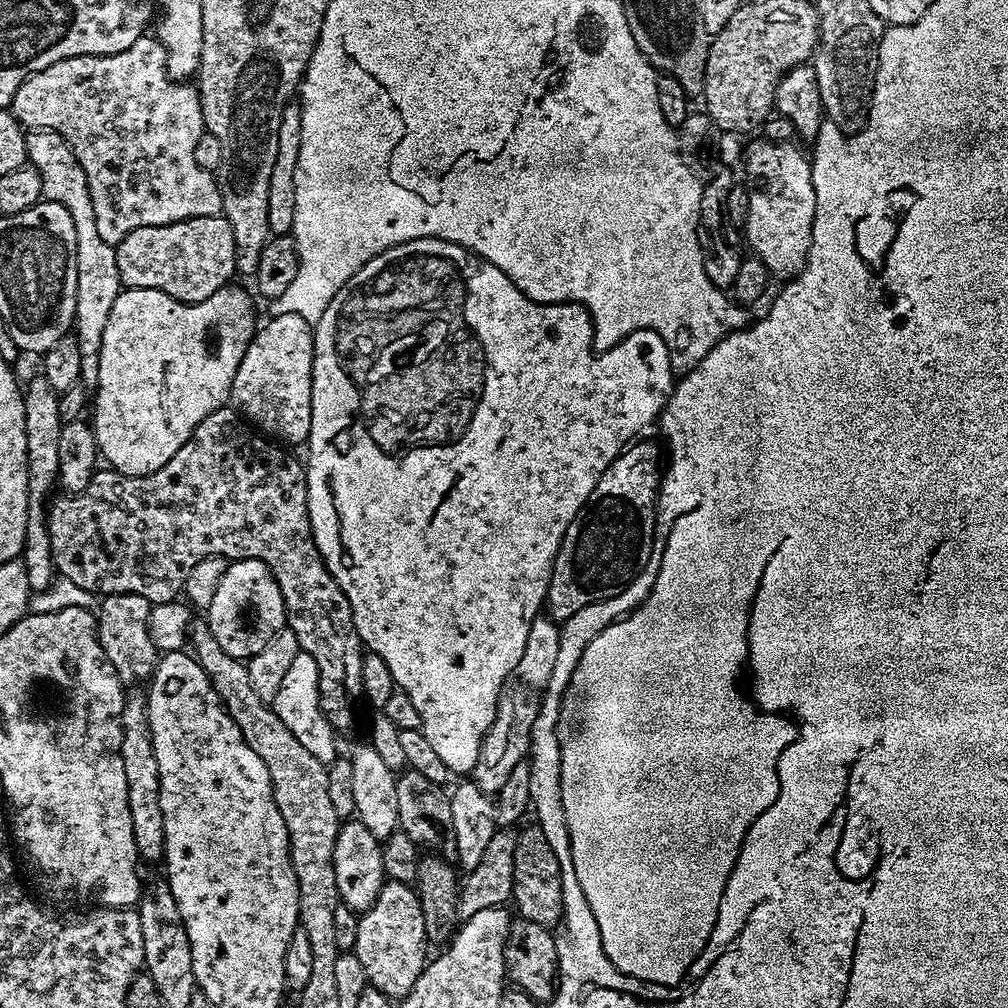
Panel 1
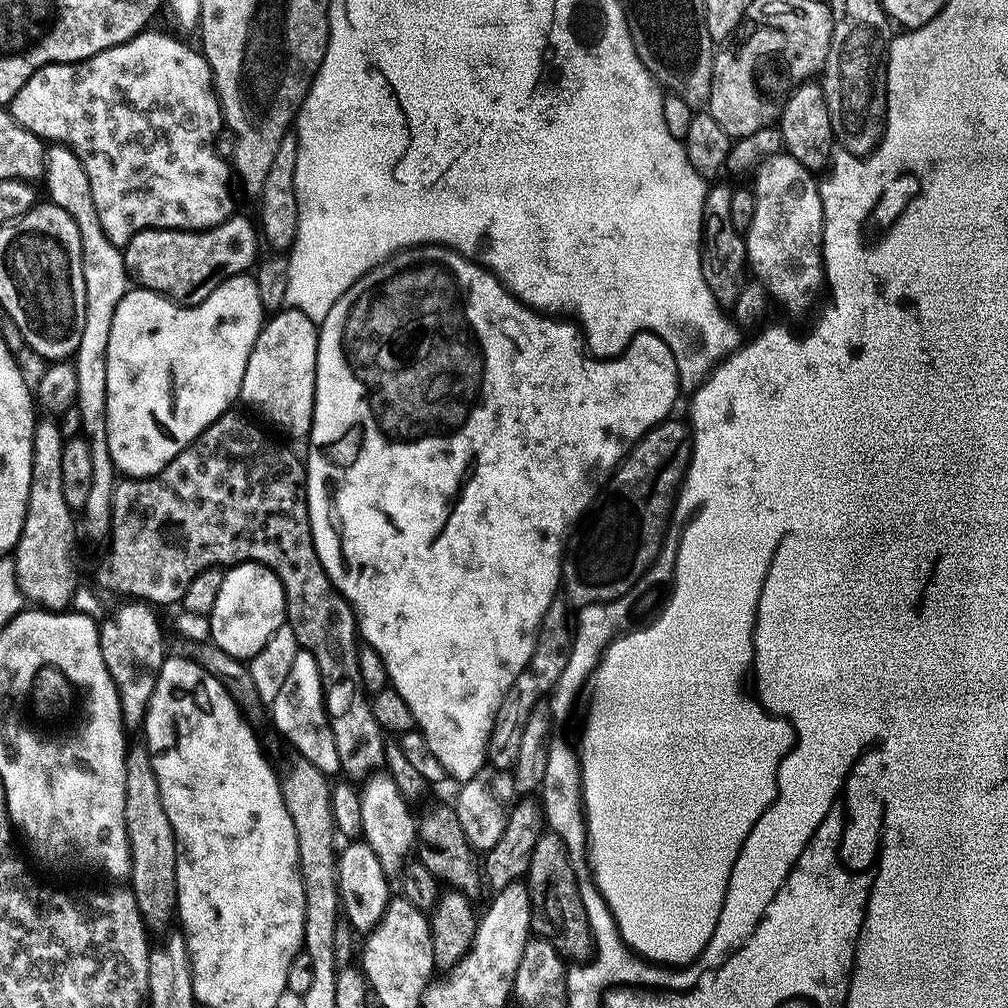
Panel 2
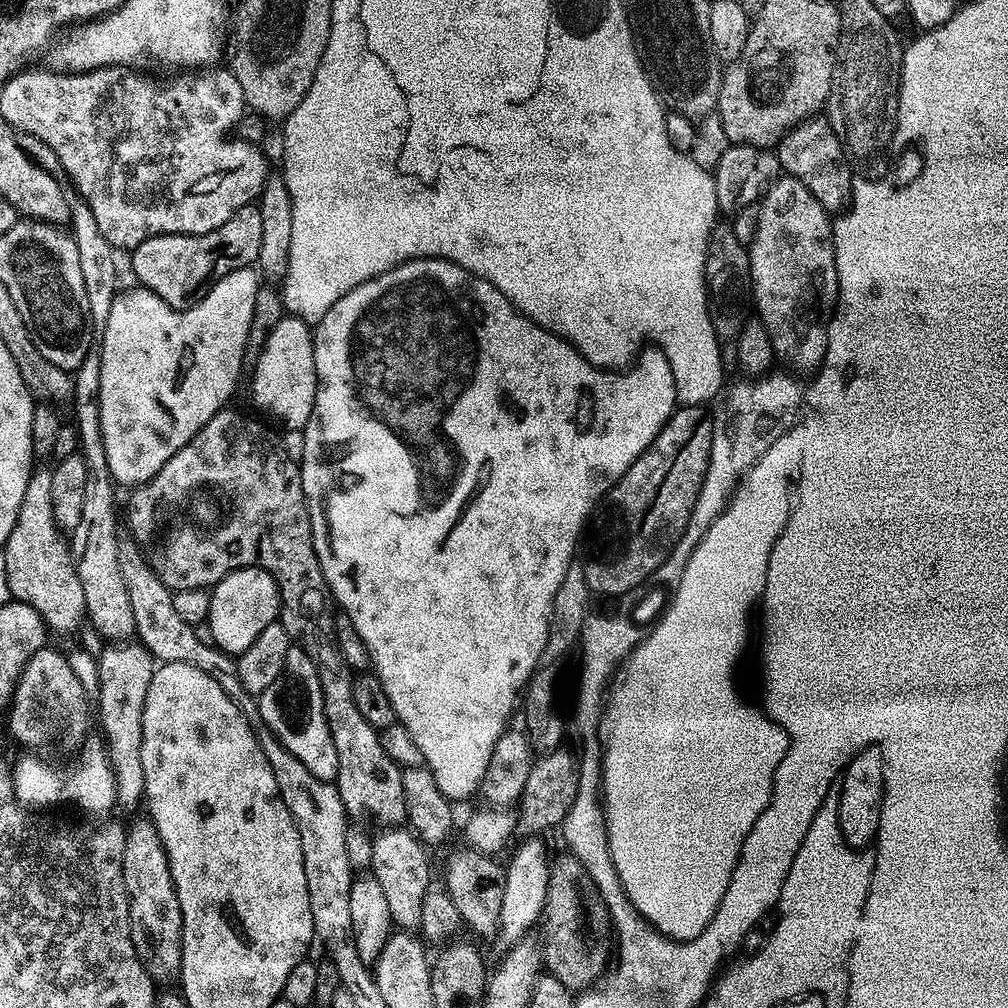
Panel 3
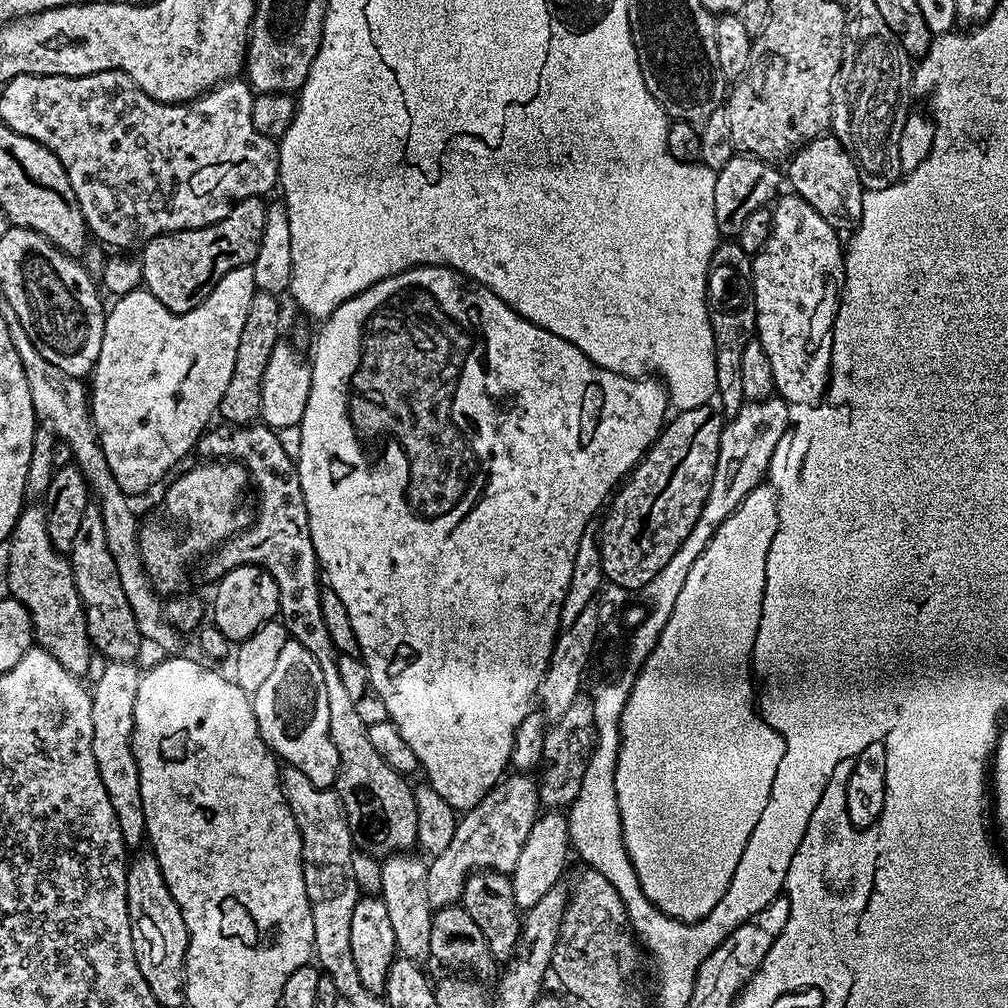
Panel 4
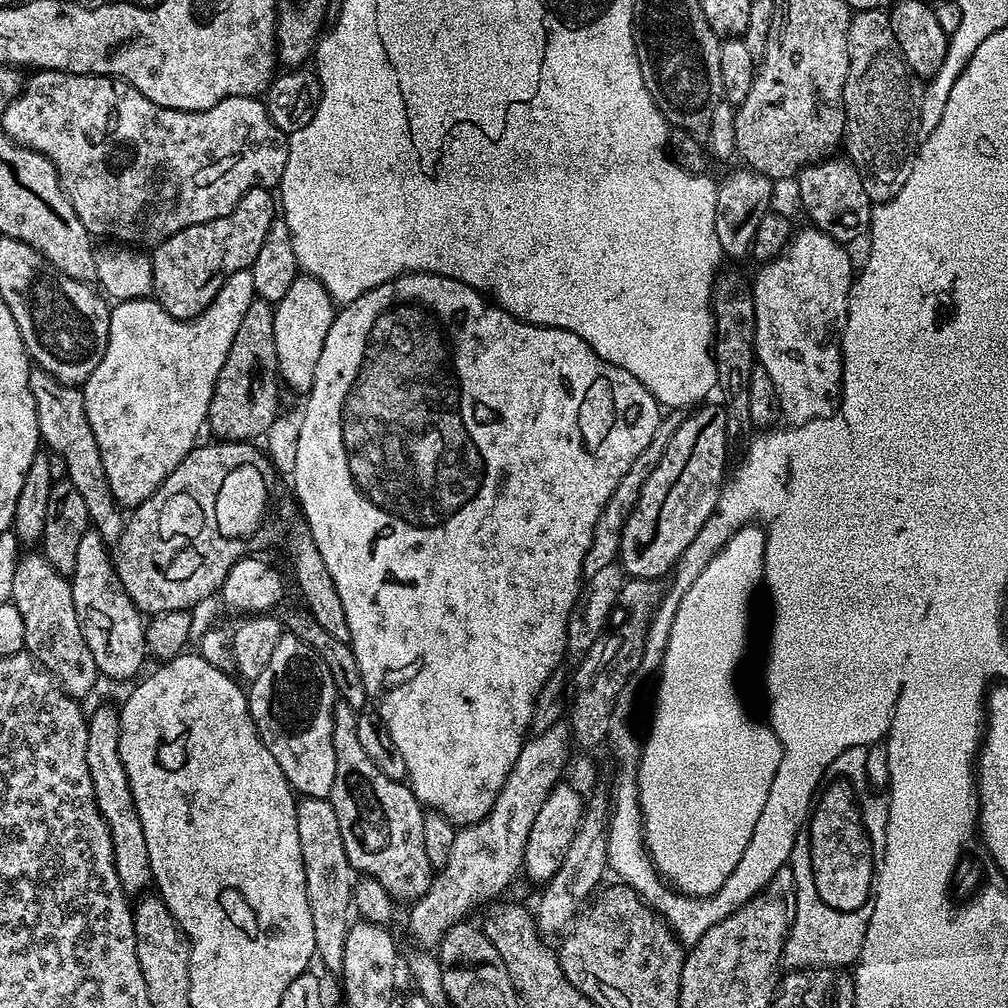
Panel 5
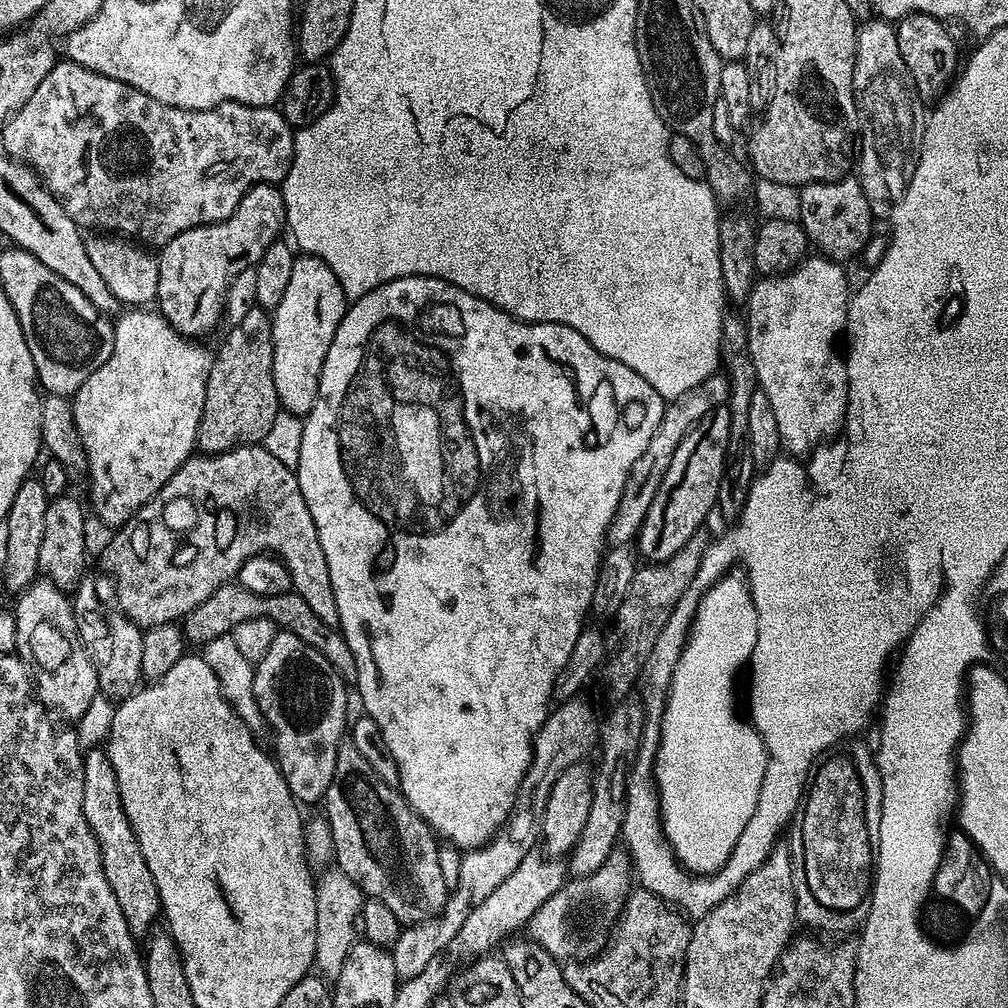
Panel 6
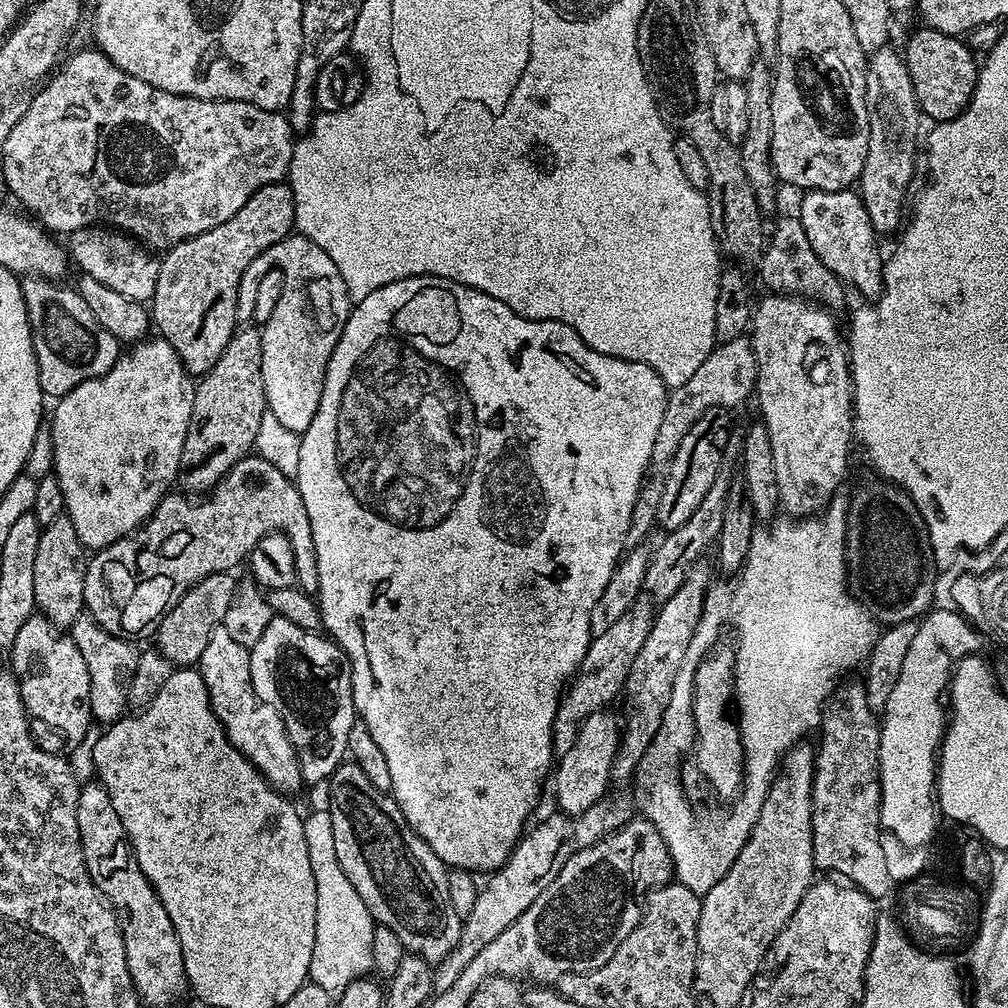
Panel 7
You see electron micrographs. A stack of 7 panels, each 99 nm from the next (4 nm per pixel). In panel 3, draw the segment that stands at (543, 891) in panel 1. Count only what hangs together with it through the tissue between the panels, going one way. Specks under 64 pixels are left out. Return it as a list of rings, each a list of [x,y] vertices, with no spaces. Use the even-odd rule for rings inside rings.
[[[555,855],[548,865],[546,902],[542,913],[542,964],[550,975],[558,978],[558,982],[567,988],[583,990],[591,988],[609,967],[608,944],[610,948],[613,926],[608,919],[608,910],[600,901],[600,895],[587,872],[576,866],[571,867],[564,869],[563,858]]]

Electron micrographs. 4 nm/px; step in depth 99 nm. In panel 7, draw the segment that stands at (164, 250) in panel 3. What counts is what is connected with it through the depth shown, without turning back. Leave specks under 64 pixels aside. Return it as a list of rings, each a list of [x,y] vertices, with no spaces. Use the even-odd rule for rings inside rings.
[[[287,183],[267,184],[257,190],[222,226],[214,226],[214,230],[206,230],[194,238],[175,244],[163,253],[158,270],[158,282],[154,286],[154,294],[150,301],[150,320],[158,336],[168,342],[178,354],[184,368],[193,377],[199,378],[209,372],[222,358],[222,350],[226,350],[226,342],[230,342],[232,333],[238,327],[238,309],[240,295],[238,282],[242,282],[242,273],[246,266],[254,262],[254,258],[262,254],[271,244],[286,239],[293,231],[296,223],[294,198],[291,187]]]

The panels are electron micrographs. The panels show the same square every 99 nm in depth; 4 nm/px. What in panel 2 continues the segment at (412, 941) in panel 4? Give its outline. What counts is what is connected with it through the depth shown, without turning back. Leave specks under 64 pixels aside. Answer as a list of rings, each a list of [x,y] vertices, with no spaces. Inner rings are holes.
[[[376,774],[360,788],[362,802],[362,840],[378,854],[382,870],[389,878],[396,878],[403,873],[407,857],[413,855],[418,844],[418,820],[410,809],[409,801],[404,800],[398,786],[387,774]]]

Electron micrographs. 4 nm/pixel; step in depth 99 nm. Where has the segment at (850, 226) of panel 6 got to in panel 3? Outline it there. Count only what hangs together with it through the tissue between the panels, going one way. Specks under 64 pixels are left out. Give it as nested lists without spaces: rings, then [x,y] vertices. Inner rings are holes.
[[[823,115],[810,116],[794,125],[776,146],[776,153],[781,169],[787,175],[798,178],[829,214],[849,207],[854,191],[854,168],[840,145],[838,134],[834,134],[832,123]]]

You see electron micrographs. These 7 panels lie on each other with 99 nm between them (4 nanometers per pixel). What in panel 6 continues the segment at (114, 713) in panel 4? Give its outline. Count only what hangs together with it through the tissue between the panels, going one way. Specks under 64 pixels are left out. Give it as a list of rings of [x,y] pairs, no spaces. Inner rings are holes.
[[[100,746],[84,752],[82,810],[100,847],[106,882],[110,882],[110,890],[114,890],[118,906],[122,906],[126,926],[130,926],[132,935],[137,938],[151,933],[157,927],[156,919],[159,921],[162,916],[158,886],[154,882],[154,874],[150,874],[150,866],[146,866],[146,858],[142,858],[138,838],[126,818],[126,810],[122,806],[118,790],[118,774],[107,751]]]

